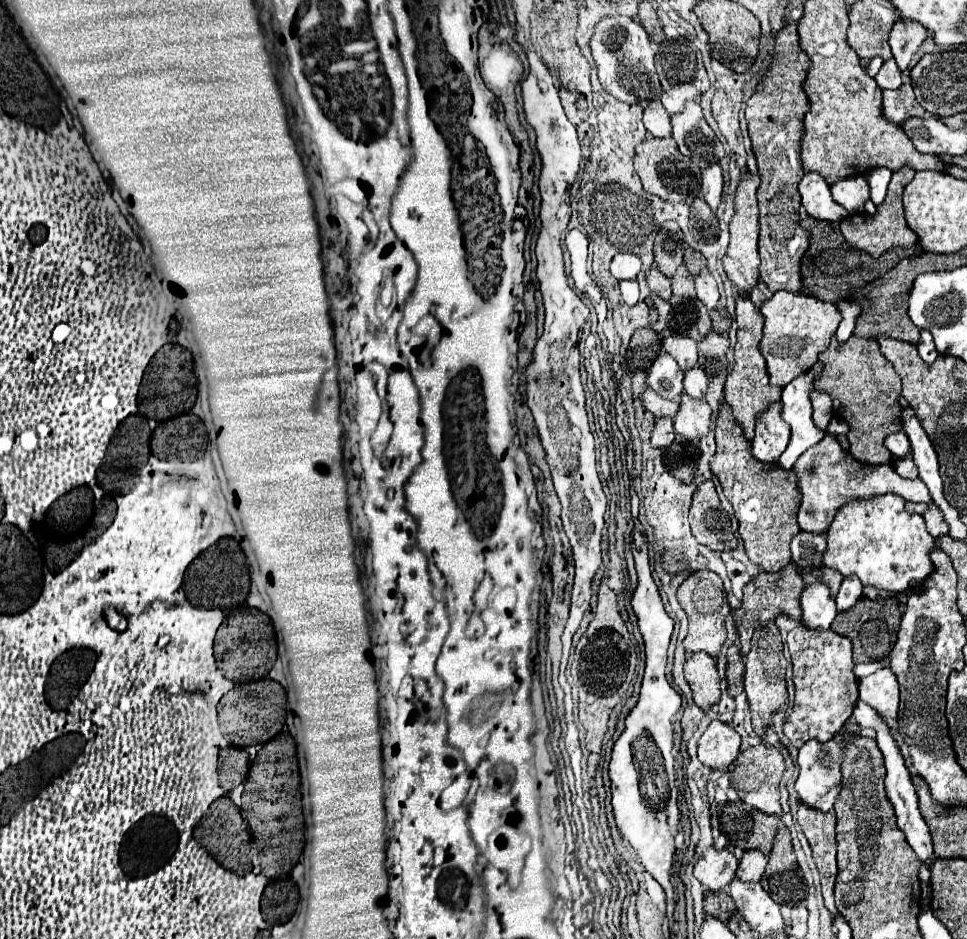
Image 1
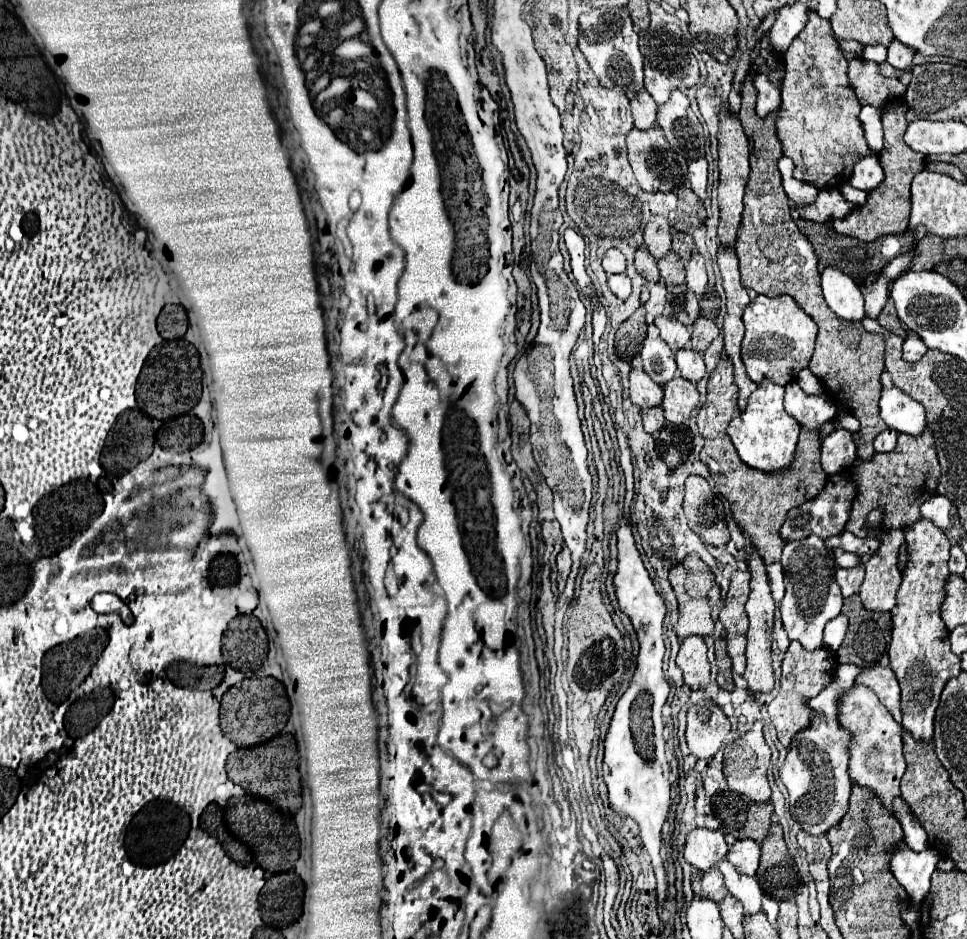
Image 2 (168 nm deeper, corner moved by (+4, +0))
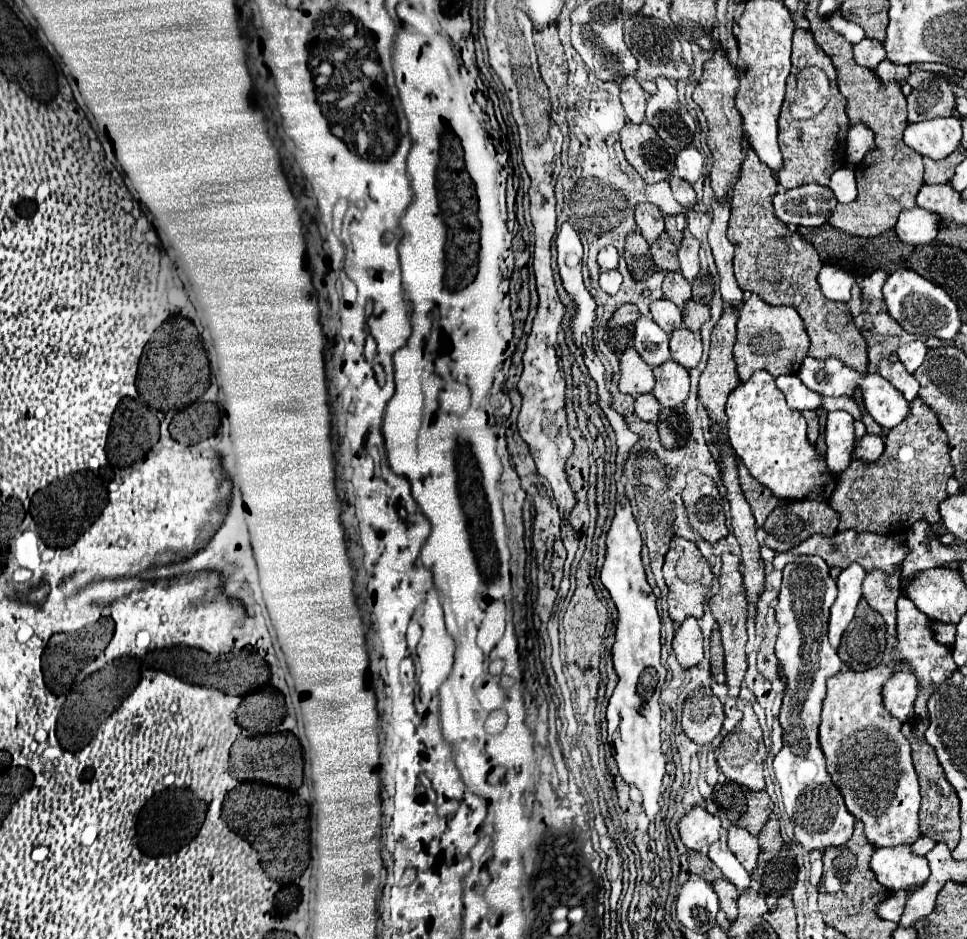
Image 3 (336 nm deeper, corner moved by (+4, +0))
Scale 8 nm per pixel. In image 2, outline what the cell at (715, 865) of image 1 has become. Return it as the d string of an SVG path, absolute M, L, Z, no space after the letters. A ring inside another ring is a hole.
M696 827L688 833L684 845L684 859L700 869L708 871L728 853L728 845L724 841L722 831L710 831L706 827Z

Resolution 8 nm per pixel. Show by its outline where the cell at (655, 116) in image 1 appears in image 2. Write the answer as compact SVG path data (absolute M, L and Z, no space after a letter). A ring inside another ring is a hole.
M638 91L632 99L630 99L630 107L632 107L632 117L634 117L634 125L638 129L650 129L656 127L656 101L648 95L648 91Z

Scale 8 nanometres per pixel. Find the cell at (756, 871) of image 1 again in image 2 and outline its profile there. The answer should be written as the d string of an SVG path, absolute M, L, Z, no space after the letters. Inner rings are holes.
M738 839L734 845L730 845L728 861L744 875L756 875L760 859L760 845L752 839Z

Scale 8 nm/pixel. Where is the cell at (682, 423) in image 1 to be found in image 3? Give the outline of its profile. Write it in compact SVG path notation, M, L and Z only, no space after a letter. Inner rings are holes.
M670 359L670 363L664 363L664 367L654 367L654 377L654 397L660 401L660 405L666 409L680 409L690 391L688 371Z

